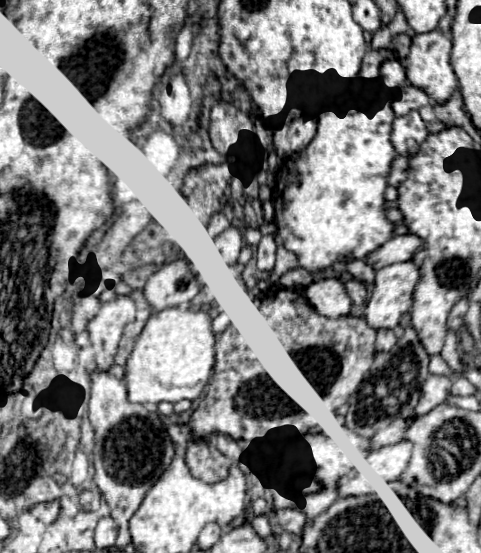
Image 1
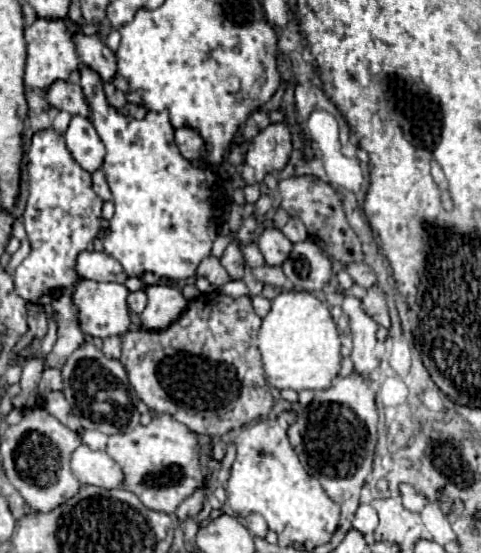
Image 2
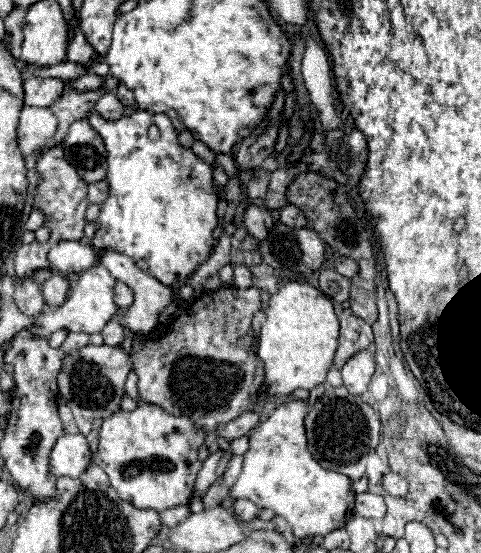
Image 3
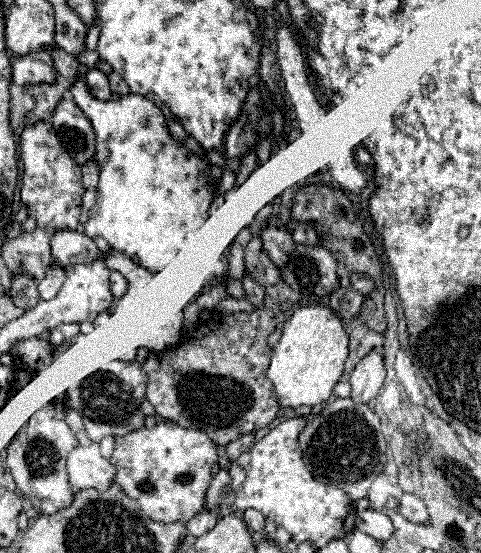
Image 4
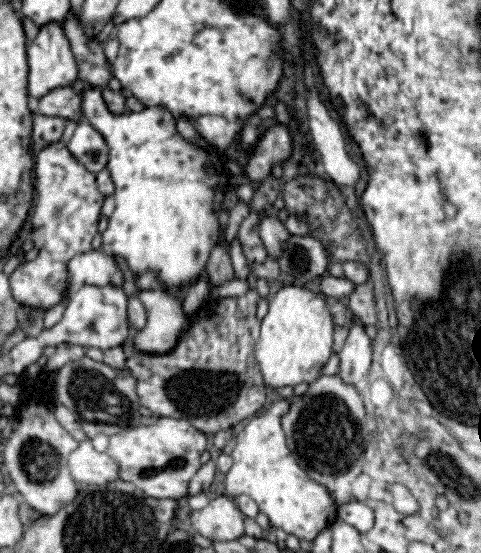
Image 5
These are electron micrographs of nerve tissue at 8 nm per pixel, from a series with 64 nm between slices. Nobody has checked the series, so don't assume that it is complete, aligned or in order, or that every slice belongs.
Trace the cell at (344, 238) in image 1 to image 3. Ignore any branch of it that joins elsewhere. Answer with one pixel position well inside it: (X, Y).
(160, 209)

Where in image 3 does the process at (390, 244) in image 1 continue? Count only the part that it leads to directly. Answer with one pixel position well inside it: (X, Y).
(73, 257)

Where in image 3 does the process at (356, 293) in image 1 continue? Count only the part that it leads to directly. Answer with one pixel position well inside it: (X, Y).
(122, 295)

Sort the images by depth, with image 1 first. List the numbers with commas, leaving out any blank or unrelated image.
1, 2, 5, 4, 3

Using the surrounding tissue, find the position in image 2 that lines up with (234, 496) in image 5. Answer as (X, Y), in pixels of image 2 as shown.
(238, 510)

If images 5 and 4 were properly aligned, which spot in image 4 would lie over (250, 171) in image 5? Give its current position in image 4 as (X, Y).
(238, 170)

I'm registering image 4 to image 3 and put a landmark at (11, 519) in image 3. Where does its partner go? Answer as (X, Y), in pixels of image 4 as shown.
(19, 527)

